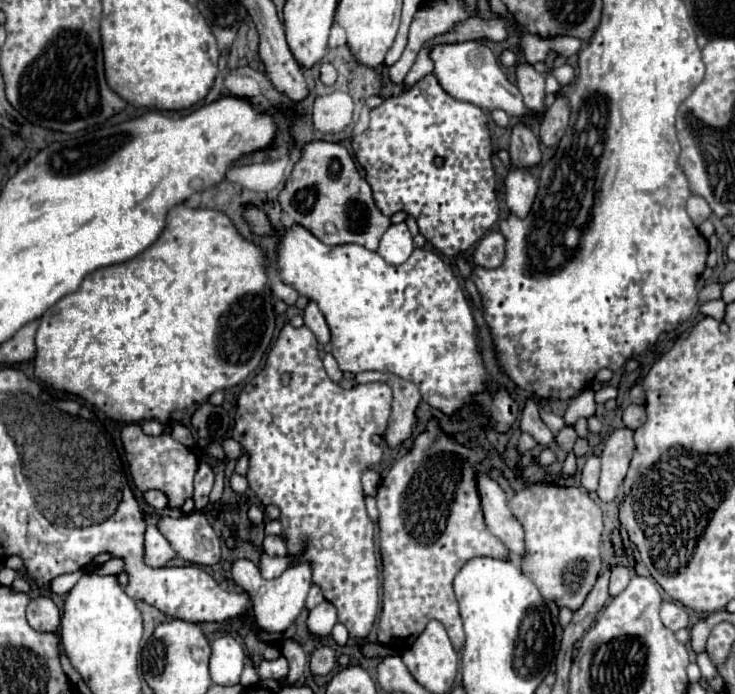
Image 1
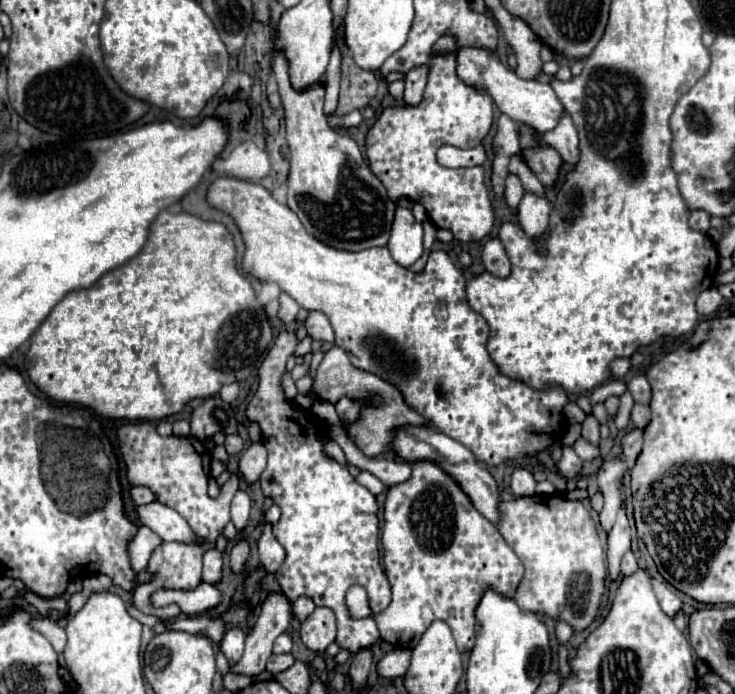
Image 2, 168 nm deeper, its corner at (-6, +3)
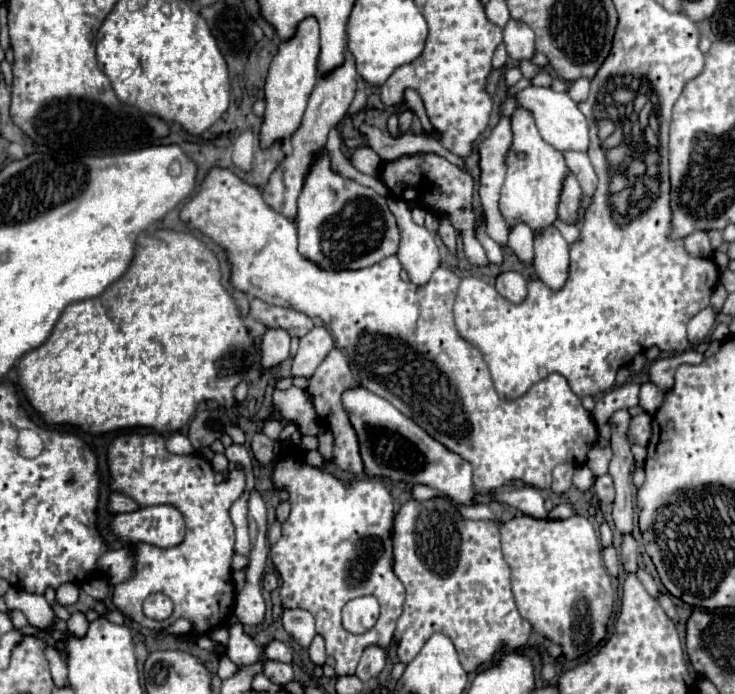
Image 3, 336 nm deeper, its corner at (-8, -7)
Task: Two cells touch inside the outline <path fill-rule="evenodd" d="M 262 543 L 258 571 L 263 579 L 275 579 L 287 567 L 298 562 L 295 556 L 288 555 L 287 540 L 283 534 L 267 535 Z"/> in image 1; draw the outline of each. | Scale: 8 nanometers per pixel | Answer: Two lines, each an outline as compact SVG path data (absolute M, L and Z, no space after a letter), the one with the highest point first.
M283 534L267 535L262 542L261 551L270 557L284 557L287 555L287 540Z
M261 551L260 555L258 571L260 571L261 577L267 580L279 577L287 567L298 562L295 556L288 554L284 557L270 557L267 553Z

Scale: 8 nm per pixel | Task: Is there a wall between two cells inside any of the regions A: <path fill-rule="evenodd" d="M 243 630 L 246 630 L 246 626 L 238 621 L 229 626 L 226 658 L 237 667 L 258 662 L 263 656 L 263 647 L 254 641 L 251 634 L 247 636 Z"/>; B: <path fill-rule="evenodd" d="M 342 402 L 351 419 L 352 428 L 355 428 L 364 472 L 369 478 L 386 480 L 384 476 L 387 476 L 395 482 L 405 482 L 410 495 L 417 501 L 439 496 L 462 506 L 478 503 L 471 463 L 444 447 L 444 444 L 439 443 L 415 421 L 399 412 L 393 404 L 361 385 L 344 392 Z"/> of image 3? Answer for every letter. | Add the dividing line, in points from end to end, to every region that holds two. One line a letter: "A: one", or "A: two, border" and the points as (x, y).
A: one
B: two, border (408, 486), (414, 483), (423, 483), (441, 491), (448, 498)

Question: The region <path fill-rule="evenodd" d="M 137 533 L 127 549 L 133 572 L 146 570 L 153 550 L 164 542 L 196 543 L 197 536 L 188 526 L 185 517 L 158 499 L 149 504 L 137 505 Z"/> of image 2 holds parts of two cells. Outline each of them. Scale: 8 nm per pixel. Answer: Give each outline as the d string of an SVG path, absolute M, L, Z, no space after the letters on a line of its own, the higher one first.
M158 499L149 504L137 505L137 524L147 526L164 542L196 543L197 536L188 526L185 517Z
M138 524L137 533L129 541L127 549L133 572L139 573L146 570L149 557L161 543L161 538L157 537L157 534L153 533L151 529Z

